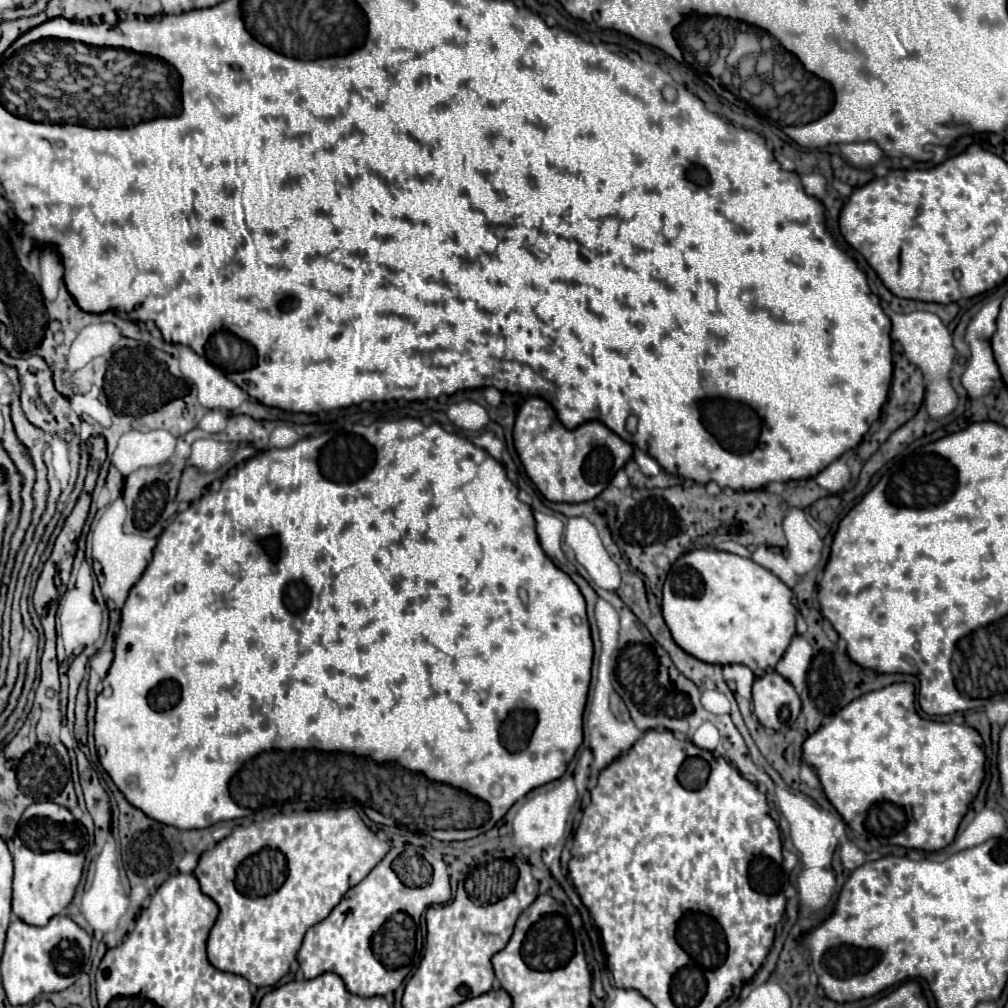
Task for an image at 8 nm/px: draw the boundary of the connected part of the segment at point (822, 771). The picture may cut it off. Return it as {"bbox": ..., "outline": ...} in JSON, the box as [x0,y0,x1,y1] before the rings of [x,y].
{"bbox":[803,683,985,851],"outline":[[[893,683],[879,691],[861,695],[859,699],[855,699],[855,703],[849,703],[827,725],[823,725],[817,733],[813,733],[803,745],[803,761],[809,763],[817,771],[817,775],[821,779],[821,787],[825,787],[827,799],[833,803],[833,807],[839,811],[839,815],[845,819],[845,823],[855,833],[859,833],[867,839],[877,839],[879,843],[891,843],[891,845],[901,845],[901,847],[909,847],[909,849],[937,851],[937,849],[947,847],[955,839],[955,833],[957,833],[957,827],[959,827],[963,815],[969,811],[969,805],[973,803],[975,795],[981,789],[981,783],[985,779],[985,751],[981,745],[983,745],[983,739],[981,739],[979,731],[969,725],[923,719],[915,709],[915,687],[911,683]]]}

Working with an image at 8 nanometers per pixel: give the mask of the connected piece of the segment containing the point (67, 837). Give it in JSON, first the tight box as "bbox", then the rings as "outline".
{"bbox":[13,803,87,927],"outline":[[[33,803],[21,817],[13,841],[13,915],[27,925],[43,927],[73,899],[83,875],[87,839],[85,829],[67,807],[57,803]]]}

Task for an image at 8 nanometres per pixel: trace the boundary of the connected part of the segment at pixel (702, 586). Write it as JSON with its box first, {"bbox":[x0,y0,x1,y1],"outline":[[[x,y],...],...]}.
{"bbox":[663,551,797,675],"outline":[[[689,551],[679,557],[677,579],[671,581],[673,595],[663,595],[663,617],[679,647],[691,657],[711,665],[743,663],[755,675],[763,675],[767,669],[775,669],[777,661],[787,651],[797,629],[797,609],[791,603],[793,591],[769,569],[755,561],[729,553],[729,551]]]}

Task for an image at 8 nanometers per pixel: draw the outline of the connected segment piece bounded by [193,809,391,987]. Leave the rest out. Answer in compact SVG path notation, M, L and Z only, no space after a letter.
M355 809L279 813L249 827L237 827L229 837L203 853L193 871L201 883L201 891L221 909L207 939L211 965L241 975L257 987L273 987L295 961L305 931L323 921L341 897L363 881L390 848L386 834L382 830L371 831Z

